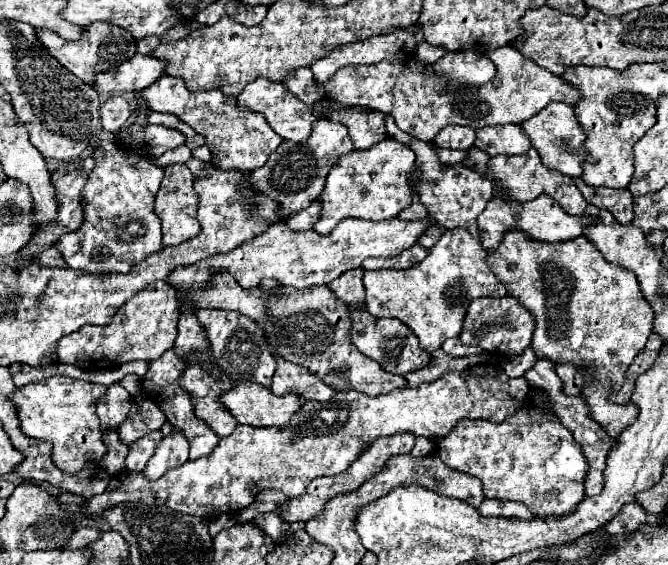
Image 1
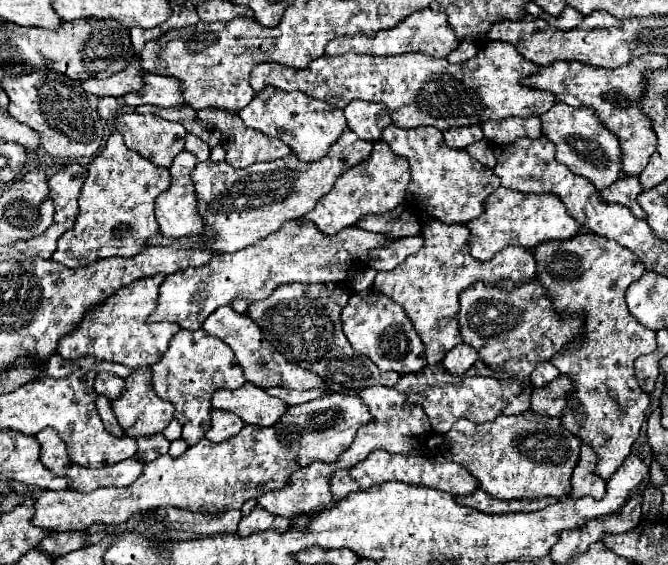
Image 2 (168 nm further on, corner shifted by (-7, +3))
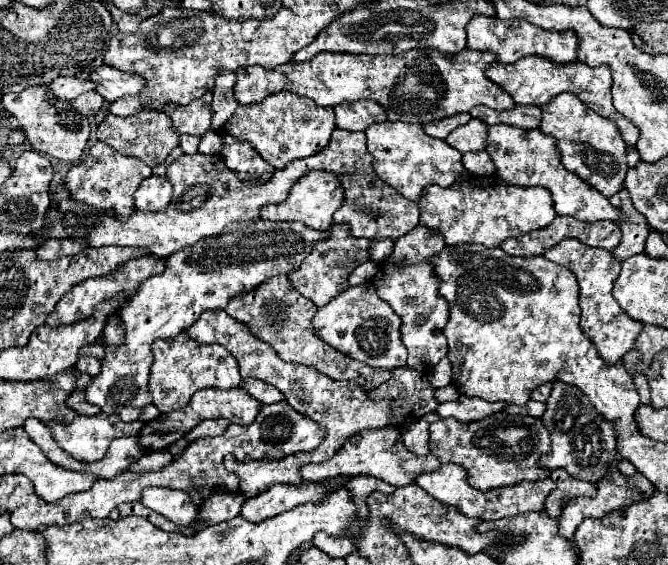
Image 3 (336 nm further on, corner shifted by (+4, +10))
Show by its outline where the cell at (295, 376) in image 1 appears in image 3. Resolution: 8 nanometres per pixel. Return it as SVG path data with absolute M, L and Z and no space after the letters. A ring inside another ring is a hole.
M248 378L242 382L242 388L252 394L258 402L262 404L274 404L274 402L280 402L284 400L284 396L274 388L274 386L268 386L266 382L260 382L256 378Z

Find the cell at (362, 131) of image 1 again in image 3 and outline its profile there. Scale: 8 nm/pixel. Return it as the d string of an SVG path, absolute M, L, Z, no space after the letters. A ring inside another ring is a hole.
M358 100L358 102L346 102L334 106L336 112L336 126L342 130L366 130L368 126L376 122L386 120L384 108L376 104L374 100Z

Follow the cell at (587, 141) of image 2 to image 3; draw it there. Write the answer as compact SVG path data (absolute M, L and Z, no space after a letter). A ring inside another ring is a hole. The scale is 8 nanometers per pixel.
M560 94L542 106L540 130L558 140L558 150L562 154L562 164L578 174L592 188L602 192L606 198L624 190L626 166L626 144L614 122L588 110L574 94Z

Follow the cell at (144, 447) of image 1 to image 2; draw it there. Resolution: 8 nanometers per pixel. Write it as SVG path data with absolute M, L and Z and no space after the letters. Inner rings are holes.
M155 433L149 437L139 437L137 445L139 445L137 455L143 455L143 463L155 461L159 455L165 455L169 449L169 441L161 433Z

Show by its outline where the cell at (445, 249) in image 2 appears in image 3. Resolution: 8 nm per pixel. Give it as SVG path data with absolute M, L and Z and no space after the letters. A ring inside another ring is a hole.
M416 226L412 232L394 242L392 256L402 260L402 266L394 266L392 262L382 264L380 276L374 282L378 296L402 318L400 334L402 344L408 350L408 368L414 368L420 374L428 374L446 356L446 338L442 330L448 322L448 302L438 294L438 278L428 264L428 258L438 254L444 246L446 244L440 234L426 226Z

